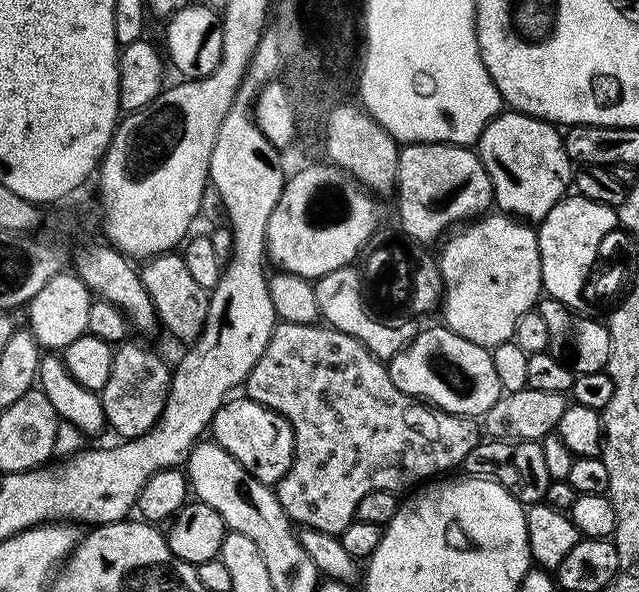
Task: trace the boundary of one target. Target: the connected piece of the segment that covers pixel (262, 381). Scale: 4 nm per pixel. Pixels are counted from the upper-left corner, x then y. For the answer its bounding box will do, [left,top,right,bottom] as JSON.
[243,321,479,535]

